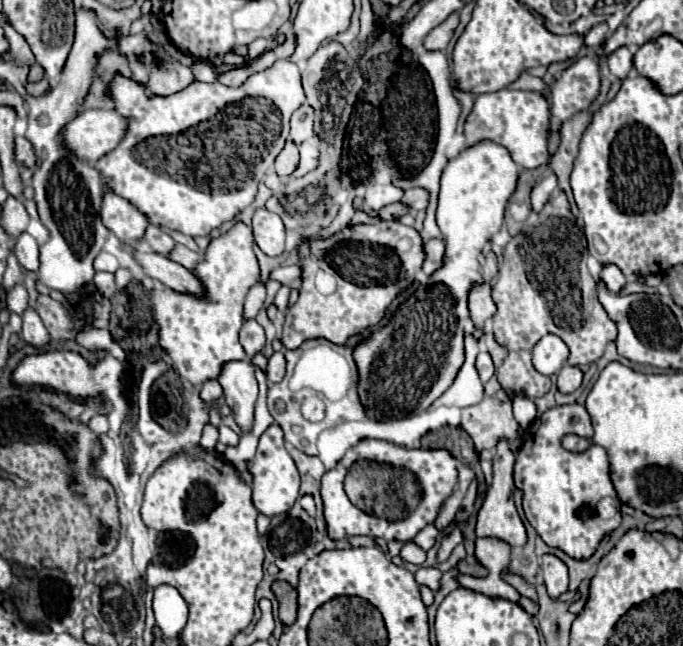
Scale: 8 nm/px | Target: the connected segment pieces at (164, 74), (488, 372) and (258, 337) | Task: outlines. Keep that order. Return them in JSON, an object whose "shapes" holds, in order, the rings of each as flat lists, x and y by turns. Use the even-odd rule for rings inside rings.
{"shapes":[[[168,58,164,66,150,68,148,88,156,96,172,96,174,92,180,92,182,88,188,88,192,82,194,82,192,70]],[[482,352,482,354,476,358,476,370,478,370,482,382,488,382,488,380,490,380,490,376,494,374,494,364,492,364,492,358,490,358,488,352]],[[248,320,248,322,242,324,240,344,242,344,242,348,244,348,244,352,246,352,248,358,252,358,254,354,262,352,264,344,266,344,266,336,264,336,262,326,256,320]]]}

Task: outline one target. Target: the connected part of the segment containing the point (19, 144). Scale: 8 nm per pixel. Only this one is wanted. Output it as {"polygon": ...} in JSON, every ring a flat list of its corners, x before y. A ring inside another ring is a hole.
{"polygon":[[16,136,16,160,34,170,34,146,24,136]]}

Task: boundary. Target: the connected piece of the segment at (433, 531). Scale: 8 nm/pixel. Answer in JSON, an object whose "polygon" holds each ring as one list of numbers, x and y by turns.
{"polygon":[[428,525,416,535,413,541,427,552,434,546,437,534,437,528,434,525]]}

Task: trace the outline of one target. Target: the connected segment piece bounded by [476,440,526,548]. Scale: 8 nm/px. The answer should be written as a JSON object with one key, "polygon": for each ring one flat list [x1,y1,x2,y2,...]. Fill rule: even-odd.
{"polygon":[[500,440,494,452,494,480,492,486,486,494,486,500,478,512,478,524,476,524,476,536,478,538,498,538,510,548,524,546,526,544,526,528,516,512,512,492,514,492,514,482,512,482,512,466,514,466,514,454,508,448,508,440]]}

